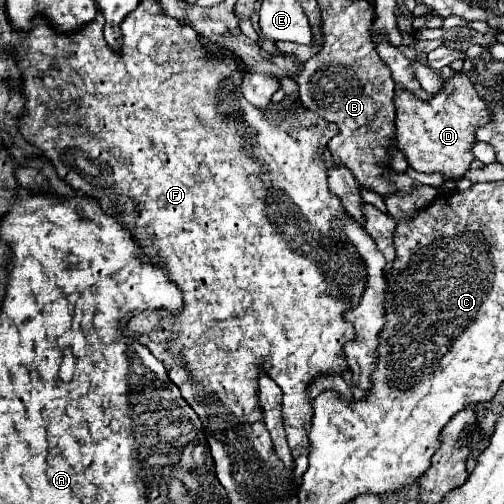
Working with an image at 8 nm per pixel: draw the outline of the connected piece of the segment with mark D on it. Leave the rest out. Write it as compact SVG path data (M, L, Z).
M454 73L442 81L442 89L430 95L430 99L420 99L406 87L400 87L394 93L396 135L392 141L394 147L406 155L408 165L416 171L438 171L444 175L444 179L458 179L474 161L470 153L470 147L476 141L474 129L490 121L490 115L484 99L480 99L466 73Z

